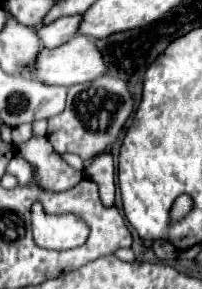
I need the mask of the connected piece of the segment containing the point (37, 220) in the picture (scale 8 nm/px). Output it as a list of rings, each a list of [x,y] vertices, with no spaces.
[[[39,201],[30,212],[33,238],[40,247],[70,249],[88,239],[90,229],[78,215],[46,215]]]

